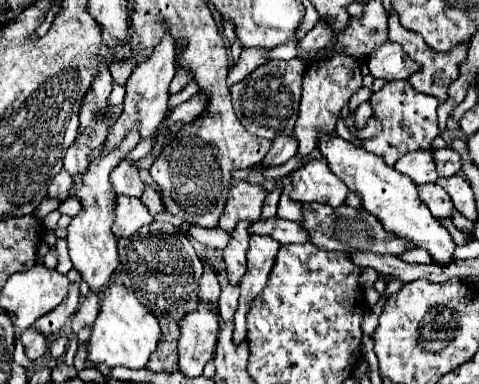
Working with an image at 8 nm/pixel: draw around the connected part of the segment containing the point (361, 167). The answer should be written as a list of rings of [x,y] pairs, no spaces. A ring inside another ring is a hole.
[[[336,132],[322,134],[318,140],[318,150],[326,158],[330,170],[338,174],[338,178],[350,188],[350,192],[360,196],[362,206],[382,222],[386,232],[404,238],[418,248],[426,248],[436,264],[444,266],[454,260],[456,242],[452,240],[450,232],[430,214],[426,202],[422,202],[422,198],[418,196],[418,186],[410,178],[386,166],[376,154],[370,154],[364,148],[356,148],[352,142],[342,140]]]

